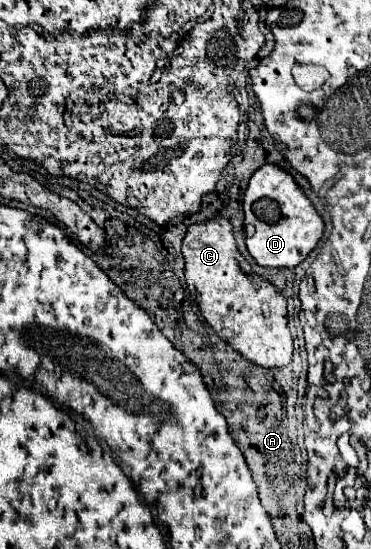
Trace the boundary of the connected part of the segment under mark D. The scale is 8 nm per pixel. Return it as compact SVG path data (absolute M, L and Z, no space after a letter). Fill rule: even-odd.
M264 164L260 166L244 192L244 224L252 224L256 228L256 234L246 238L246 248L252 254L252 258L266 268L294 268L298 266L308 252L318 244L318 240L324 234L324 220L312 206L312 202L306 198L304 190L298 186L294 176L280 168L278 164ZM260 198L272 198L280 204L282 216L276 224L266 224L252 212L252 204Z

